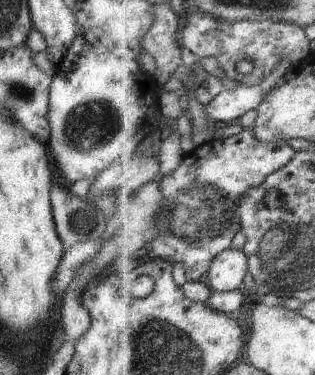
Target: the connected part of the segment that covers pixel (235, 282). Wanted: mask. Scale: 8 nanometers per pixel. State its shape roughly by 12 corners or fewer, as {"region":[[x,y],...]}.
{"region":[[226,250],[204,281],[215,291],[249,283],[248,256]]}

